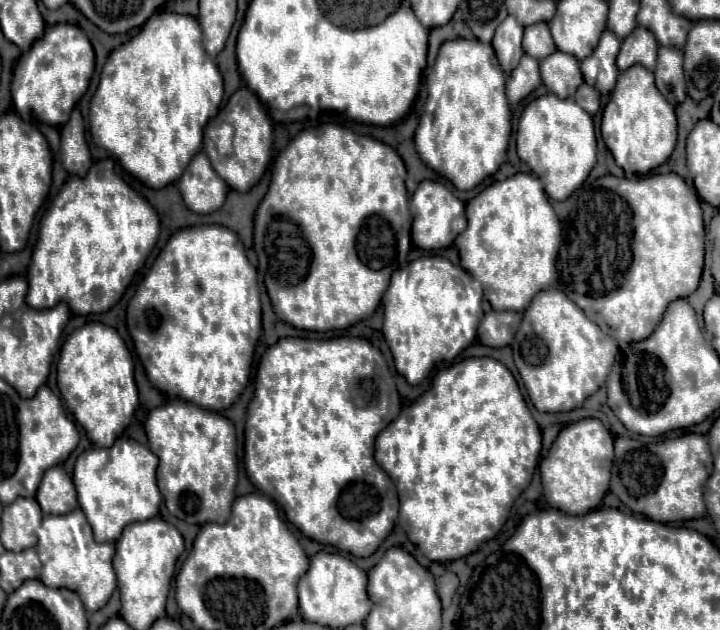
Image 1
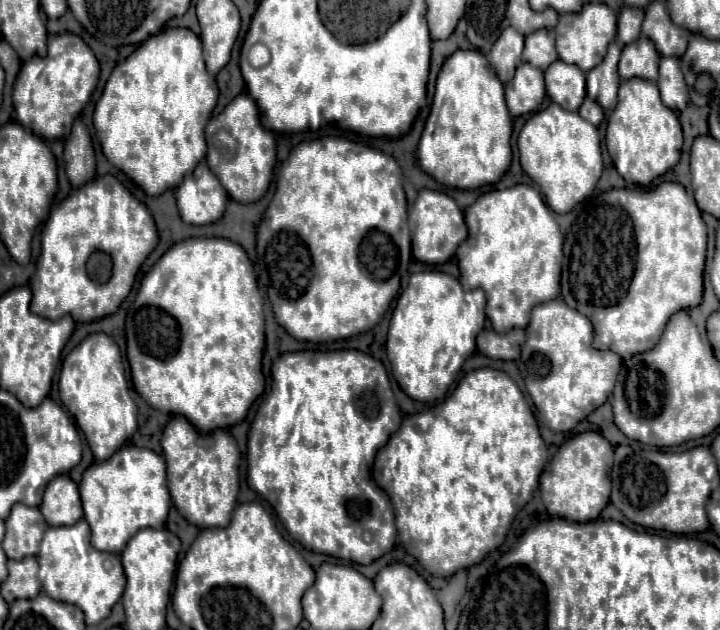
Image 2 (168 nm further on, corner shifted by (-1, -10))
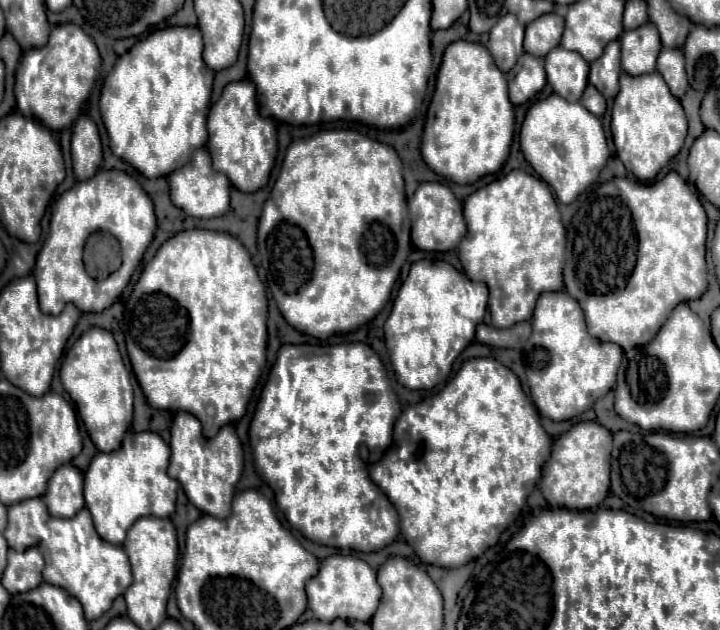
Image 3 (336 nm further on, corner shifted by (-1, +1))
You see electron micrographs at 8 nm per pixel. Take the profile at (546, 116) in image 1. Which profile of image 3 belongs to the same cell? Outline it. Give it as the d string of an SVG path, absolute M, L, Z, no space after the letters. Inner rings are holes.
M556 93L536 101L528 109L520 129L520 147L526 161L554 189L560 203L574 201L586 187L590 187L610 155L600 119L584 105L570 103Z

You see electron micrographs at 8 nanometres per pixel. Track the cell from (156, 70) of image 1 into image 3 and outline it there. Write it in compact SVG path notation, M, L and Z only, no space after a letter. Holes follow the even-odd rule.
M198 27L156 29L138 41L128 53L118 57L100 93L100 115L116 157L128 161L144 177L166 177L190 159L190 153L206 143L206 115L210 105L214 71L202 59L202 33Z

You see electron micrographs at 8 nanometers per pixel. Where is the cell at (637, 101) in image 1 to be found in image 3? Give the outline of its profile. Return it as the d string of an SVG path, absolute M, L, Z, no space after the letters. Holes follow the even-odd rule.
M622 73L620 75L620 93L616 95L614 107L612 107L610 131L612 131L614 145L616 145L616 155L624 163L626 171L632 173L640 181L650 181L682 149L684 139L686 139L686 115L682 111L680 101L666 89L666 83L662 81L660 73L646 73L646 75L636 75L636 77Z

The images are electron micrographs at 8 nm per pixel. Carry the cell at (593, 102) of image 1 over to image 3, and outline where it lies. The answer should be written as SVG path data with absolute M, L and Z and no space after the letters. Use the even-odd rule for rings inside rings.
M588 85L586 87L586 91L584 91L584 95L582 95L582 105L590 111L590 113L594 113L594 115L602 115L604 111L606 111L606 101L604 101L604 97L596 91L596 87L592 87L592 85Z

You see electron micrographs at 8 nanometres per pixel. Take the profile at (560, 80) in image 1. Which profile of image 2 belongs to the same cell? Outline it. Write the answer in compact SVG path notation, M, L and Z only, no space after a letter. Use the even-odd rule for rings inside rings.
M556 60L546 68L546 94L564 110L576 112L586 96L586 74L572 64Z

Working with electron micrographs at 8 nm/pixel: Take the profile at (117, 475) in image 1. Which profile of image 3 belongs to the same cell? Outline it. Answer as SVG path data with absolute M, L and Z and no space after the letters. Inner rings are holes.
M152 431L126 433L120 449L110 453L96 453L84 473L84 499L86 509L92 513L98 535L112 543L122 545L130 525L144 517L170 517L176 503L178 483L168 477L170 447Z

